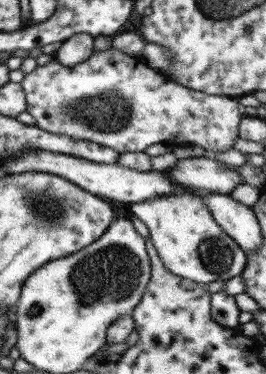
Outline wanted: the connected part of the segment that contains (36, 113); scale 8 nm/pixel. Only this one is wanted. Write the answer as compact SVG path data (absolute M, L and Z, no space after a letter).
M110 46L103 51L93 50L80 64L66 68L56 59L36 66L24 74L19 83L26 100L25 111L34 119L34 126L44 132L68 136L75 140L112 148L114 152L142 152L151 144L196 146L206 151L225 151L237 138L241 107L235 98L208 96L202 92L174 83L161 72L150 69L140 56L129 56Z

